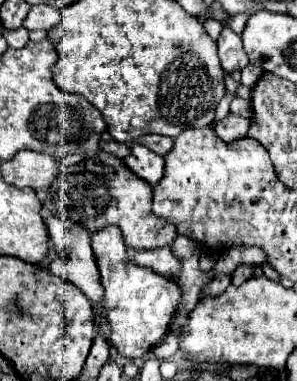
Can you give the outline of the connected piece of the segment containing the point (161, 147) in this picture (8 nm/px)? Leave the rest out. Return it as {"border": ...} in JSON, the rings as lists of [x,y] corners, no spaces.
{"border":[[[144,135],[144,137],[138,137],[136,141],[162,157],[168,153],[168,149],[172,149],[172,143],[174,143],[172,137],[164,137],[164,135]]]}

